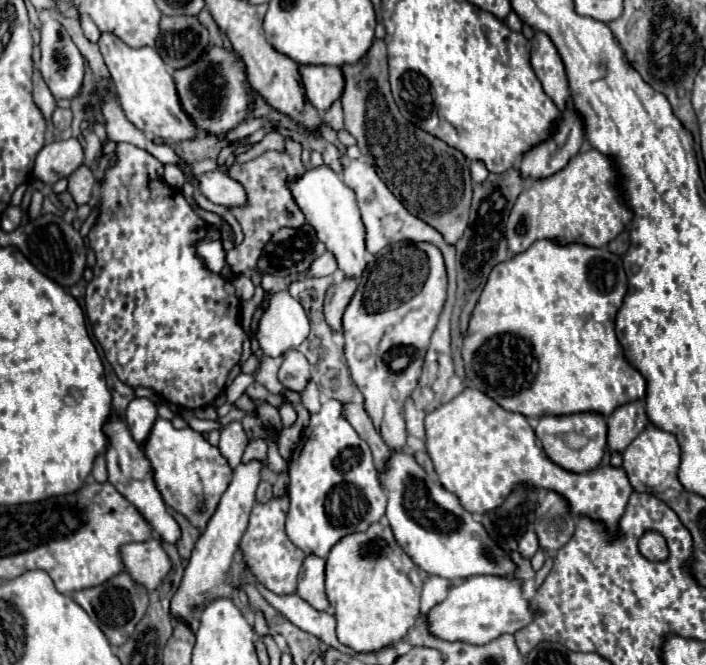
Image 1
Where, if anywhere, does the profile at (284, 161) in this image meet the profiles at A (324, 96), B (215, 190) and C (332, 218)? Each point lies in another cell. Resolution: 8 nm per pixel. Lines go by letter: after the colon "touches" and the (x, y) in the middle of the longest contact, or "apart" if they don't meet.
A: apart
B: touches (243, 189)
C: touches (292, 194)

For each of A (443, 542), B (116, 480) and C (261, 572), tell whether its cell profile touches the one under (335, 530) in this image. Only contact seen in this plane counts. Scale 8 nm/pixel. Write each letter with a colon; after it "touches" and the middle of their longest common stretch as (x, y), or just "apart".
A: touches (386, 492)
B: apart
C: touches (285, 529)

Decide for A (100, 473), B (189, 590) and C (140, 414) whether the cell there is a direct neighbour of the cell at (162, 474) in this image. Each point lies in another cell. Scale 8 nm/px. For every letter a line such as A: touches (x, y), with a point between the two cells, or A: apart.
A: apart
B: touches (219, 501)
C: touches (150, 431)

